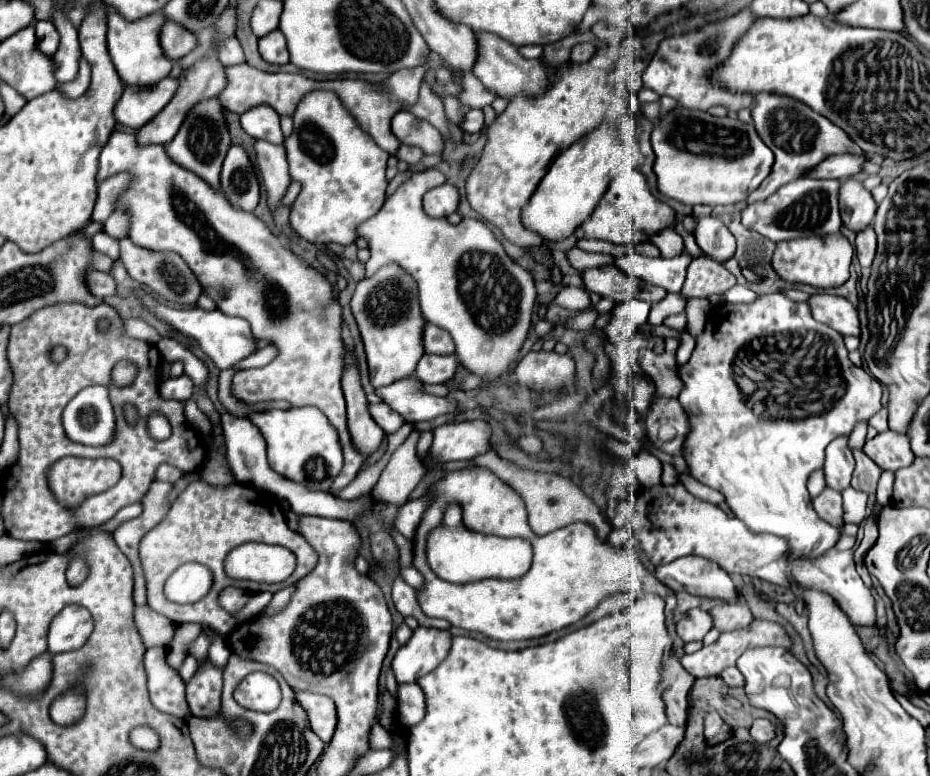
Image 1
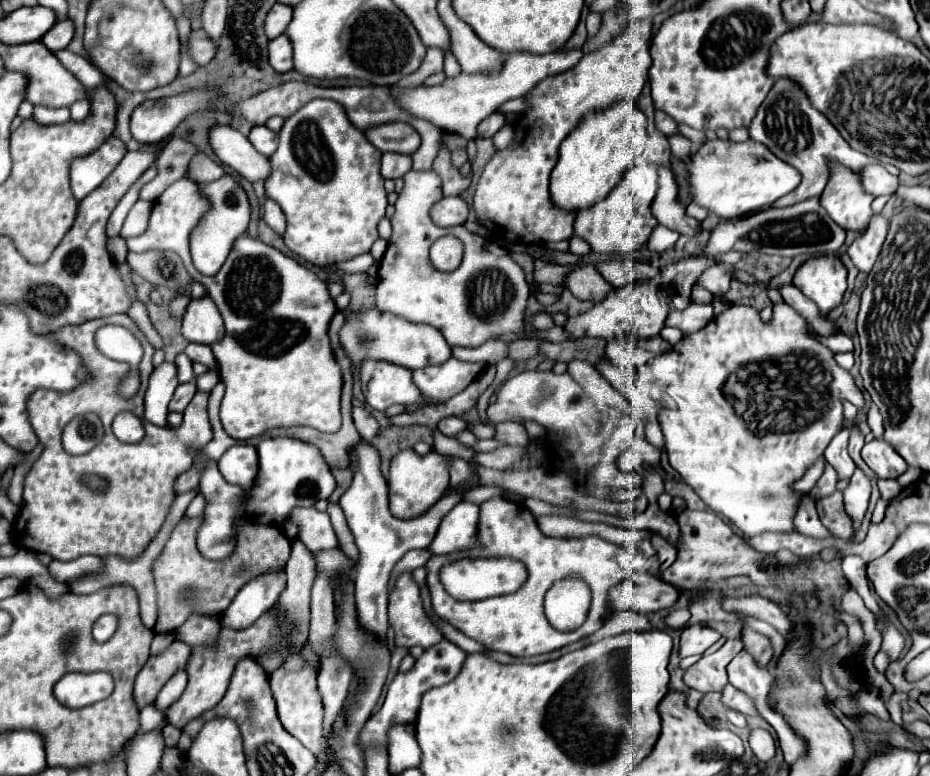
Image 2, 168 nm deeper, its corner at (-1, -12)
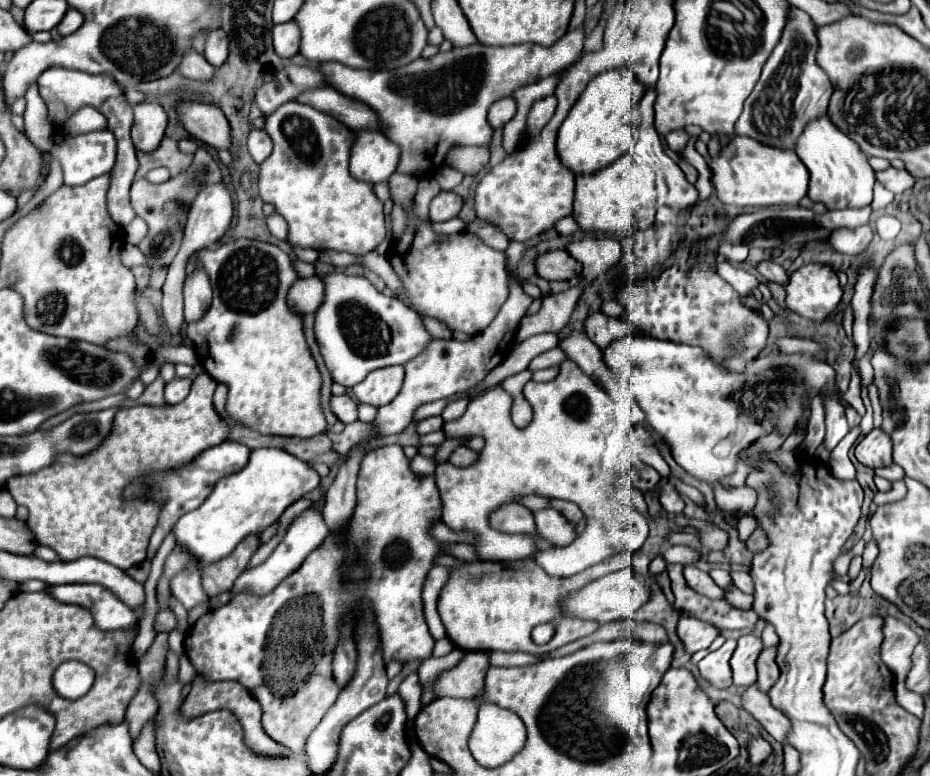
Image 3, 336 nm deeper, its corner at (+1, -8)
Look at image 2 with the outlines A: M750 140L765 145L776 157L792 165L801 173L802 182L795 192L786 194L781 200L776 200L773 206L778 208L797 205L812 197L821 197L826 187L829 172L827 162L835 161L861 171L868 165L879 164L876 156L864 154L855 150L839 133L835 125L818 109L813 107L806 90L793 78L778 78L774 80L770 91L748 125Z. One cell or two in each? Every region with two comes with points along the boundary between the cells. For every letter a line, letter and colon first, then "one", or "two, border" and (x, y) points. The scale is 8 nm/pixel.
A: one

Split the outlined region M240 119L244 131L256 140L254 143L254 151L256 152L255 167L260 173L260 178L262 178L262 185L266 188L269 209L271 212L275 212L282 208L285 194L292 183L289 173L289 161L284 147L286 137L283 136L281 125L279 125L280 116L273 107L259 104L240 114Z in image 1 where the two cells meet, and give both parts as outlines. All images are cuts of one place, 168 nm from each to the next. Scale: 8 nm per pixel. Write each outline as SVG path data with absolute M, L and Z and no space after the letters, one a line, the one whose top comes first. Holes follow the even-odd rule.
M259 104L240 114L240 119L244 131L254 140L268 141L273 145L285 144L286 137L279 125L280 116L273 107Z
M256 140L254 151L255 167L266 188L269 209L275 212L282 208L285 194L292 183L287 152L284 145L273 145L262 140Z

